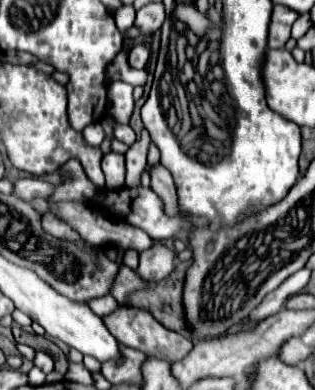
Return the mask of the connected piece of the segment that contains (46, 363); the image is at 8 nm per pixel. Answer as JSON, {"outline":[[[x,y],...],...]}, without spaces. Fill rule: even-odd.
{"outline":[[[37,352],[33,364],[35,364],[41,372],[45,372],[45,374],[49,374],[49,372],[53,370],[53,360],[51,360],[51,356],[49,356],[49,354],[43,354],[43,352]]]}

